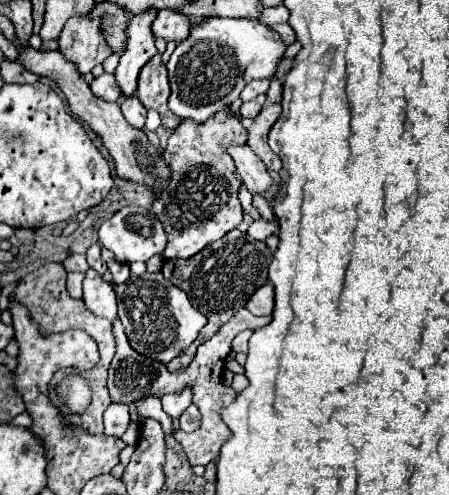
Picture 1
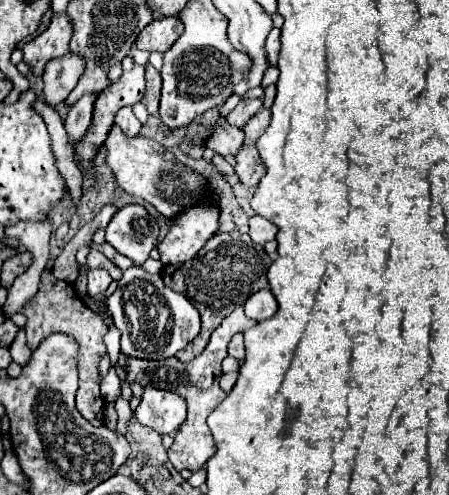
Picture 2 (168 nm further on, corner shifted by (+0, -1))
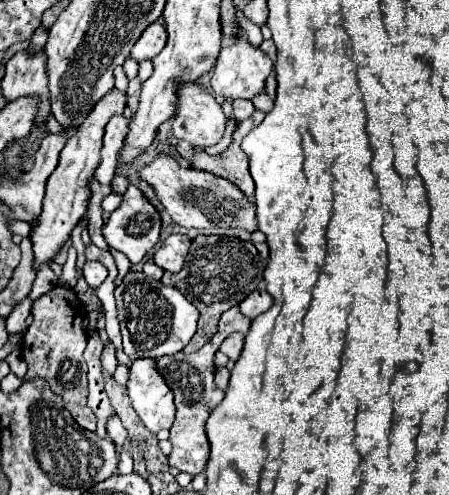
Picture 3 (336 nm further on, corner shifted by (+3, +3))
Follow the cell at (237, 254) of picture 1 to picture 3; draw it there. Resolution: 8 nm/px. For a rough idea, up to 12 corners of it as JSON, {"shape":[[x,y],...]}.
{"shape":[[196,236],[182,270],[164,272],[200,310],[184,354],[262,280],[252,242]]}

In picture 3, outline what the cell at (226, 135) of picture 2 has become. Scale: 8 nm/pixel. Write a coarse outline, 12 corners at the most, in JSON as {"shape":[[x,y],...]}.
{"shape":[[200,84],[180,88],[172,126],[198,148],[224,136],[220,104]]}

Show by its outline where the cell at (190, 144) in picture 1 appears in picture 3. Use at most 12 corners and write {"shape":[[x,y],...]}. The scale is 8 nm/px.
{"shape":[[170,234],[156,250],[154,262],[178,272],[192,238]]}

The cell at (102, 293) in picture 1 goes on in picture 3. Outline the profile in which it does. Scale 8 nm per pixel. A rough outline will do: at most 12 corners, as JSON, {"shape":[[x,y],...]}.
{"shape":[[100,262],[84,264],[84,280],[98,288],[108,276]]}

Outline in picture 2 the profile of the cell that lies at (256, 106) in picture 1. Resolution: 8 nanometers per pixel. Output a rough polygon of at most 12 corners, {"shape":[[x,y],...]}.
{"shape":[[261,98],[243,100],[227,122],[243,128],[261,106]]}

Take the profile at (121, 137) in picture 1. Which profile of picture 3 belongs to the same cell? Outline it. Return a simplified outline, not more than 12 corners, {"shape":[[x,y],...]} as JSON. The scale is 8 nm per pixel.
{"shape":[[156,154],[140,178],[184,228],[254,232],[256,206],[232,182]]}

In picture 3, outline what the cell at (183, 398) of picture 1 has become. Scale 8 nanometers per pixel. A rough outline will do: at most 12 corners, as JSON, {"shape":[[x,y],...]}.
{"shape":[[152,358],[134,360],[128,394],[148,430],[172,426],[174,396]]}

